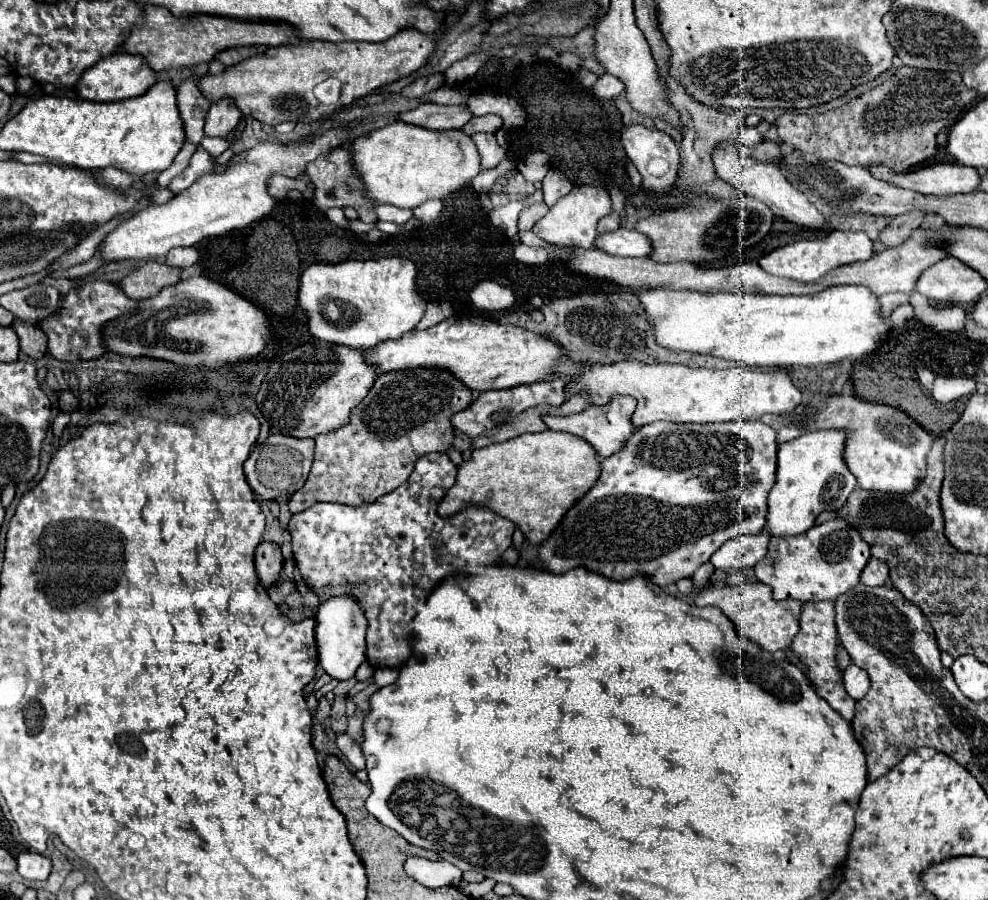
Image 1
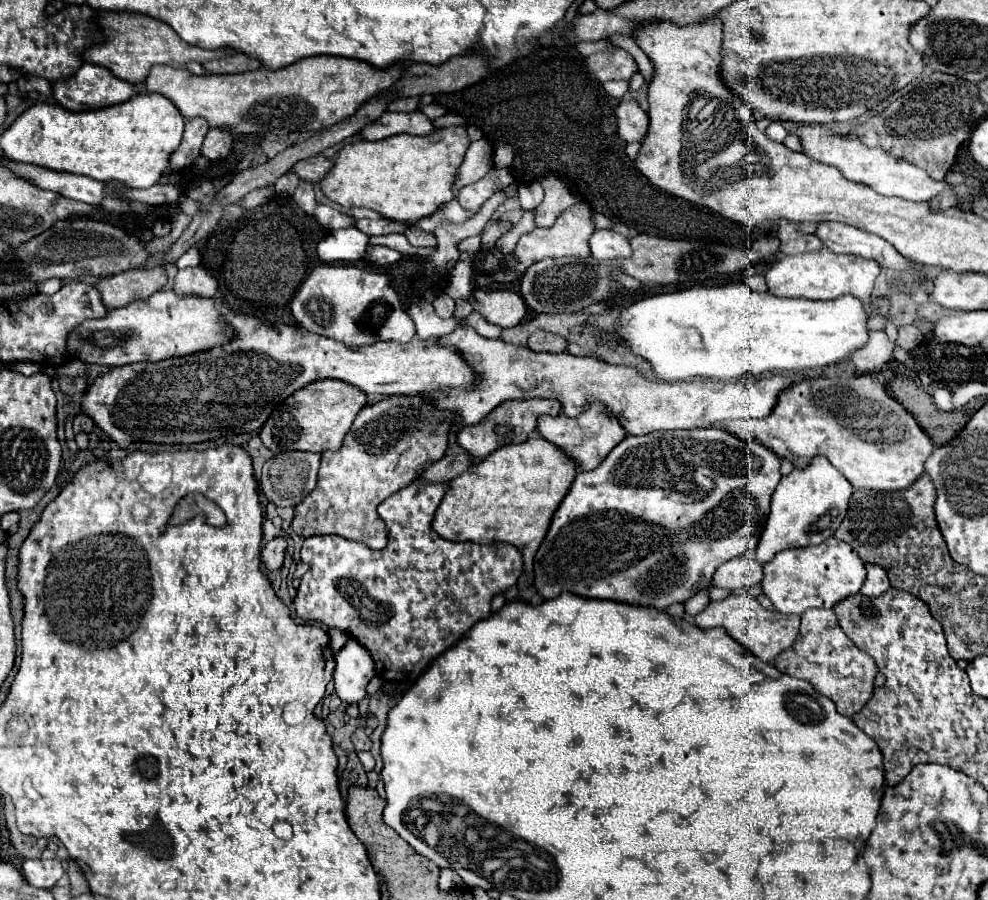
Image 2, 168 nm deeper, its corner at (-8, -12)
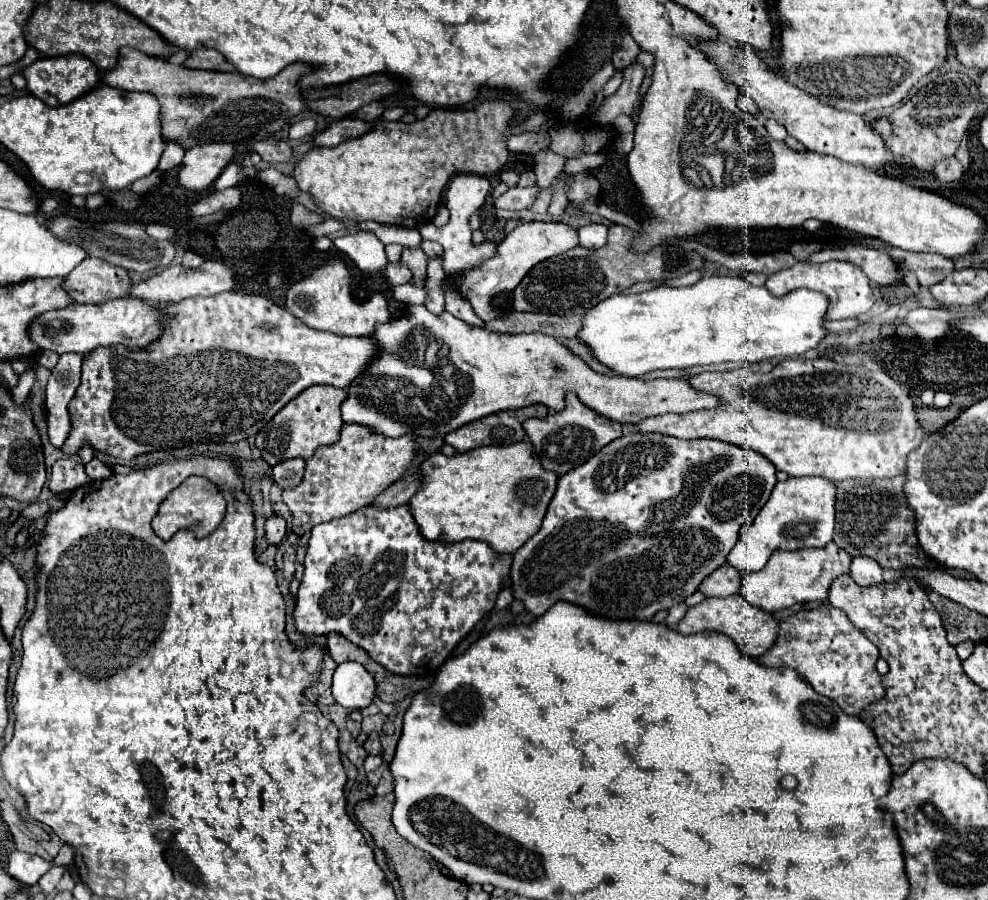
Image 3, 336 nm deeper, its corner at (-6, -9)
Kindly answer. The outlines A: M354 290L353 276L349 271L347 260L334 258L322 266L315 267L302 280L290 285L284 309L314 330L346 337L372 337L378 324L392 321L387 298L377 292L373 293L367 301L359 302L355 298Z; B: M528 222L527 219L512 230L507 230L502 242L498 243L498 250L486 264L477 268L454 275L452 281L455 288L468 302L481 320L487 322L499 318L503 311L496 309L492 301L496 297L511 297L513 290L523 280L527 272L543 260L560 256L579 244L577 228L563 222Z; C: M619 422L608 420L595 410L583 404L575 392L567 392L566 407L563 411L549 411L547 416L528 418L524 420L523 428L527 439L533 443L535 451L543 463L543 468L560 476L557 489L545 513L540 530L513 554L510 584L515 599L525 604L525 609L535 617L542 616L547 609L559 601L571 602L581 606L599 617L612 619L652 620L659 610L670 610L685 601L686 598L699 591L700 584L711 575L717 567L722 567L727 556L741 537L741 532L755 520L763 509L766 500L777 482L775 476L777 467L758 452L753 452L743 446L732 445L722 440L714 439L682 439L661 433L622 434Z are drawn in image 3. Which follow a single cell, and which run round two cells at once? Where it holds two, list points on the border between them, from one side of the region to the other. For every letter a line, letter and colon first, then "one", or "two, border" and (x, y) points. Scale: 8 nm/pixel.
A: one
B: one
C: two, border (622, 435), (607, 443), (596, 453), (560, 477)

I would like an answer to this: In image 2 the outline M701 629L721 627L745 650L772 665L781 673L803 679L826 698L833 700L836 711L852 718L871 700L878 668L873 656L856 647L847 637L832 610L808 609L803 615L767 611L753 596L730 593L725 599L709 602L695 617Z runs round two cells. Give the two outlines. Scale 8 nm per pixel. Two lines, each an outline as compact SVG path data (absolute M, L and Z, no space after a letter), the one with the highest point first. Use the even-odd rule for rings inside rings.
M730 593L725 599L709 602L707 607L695 617L694 625L701 629L721 627L732 639L741 643L745 650L751 651L755 657L772 663L777 655L789 650L796 643L800 616L782 614L779 611L767 611L753 596L741 593Z
M808 609L800 615L796 643L777 655L772 665L781 673L803 679L826 698L833 700L836 711L852 718L871 700L878 668L873 656L856 647L847 637L832 610Z

